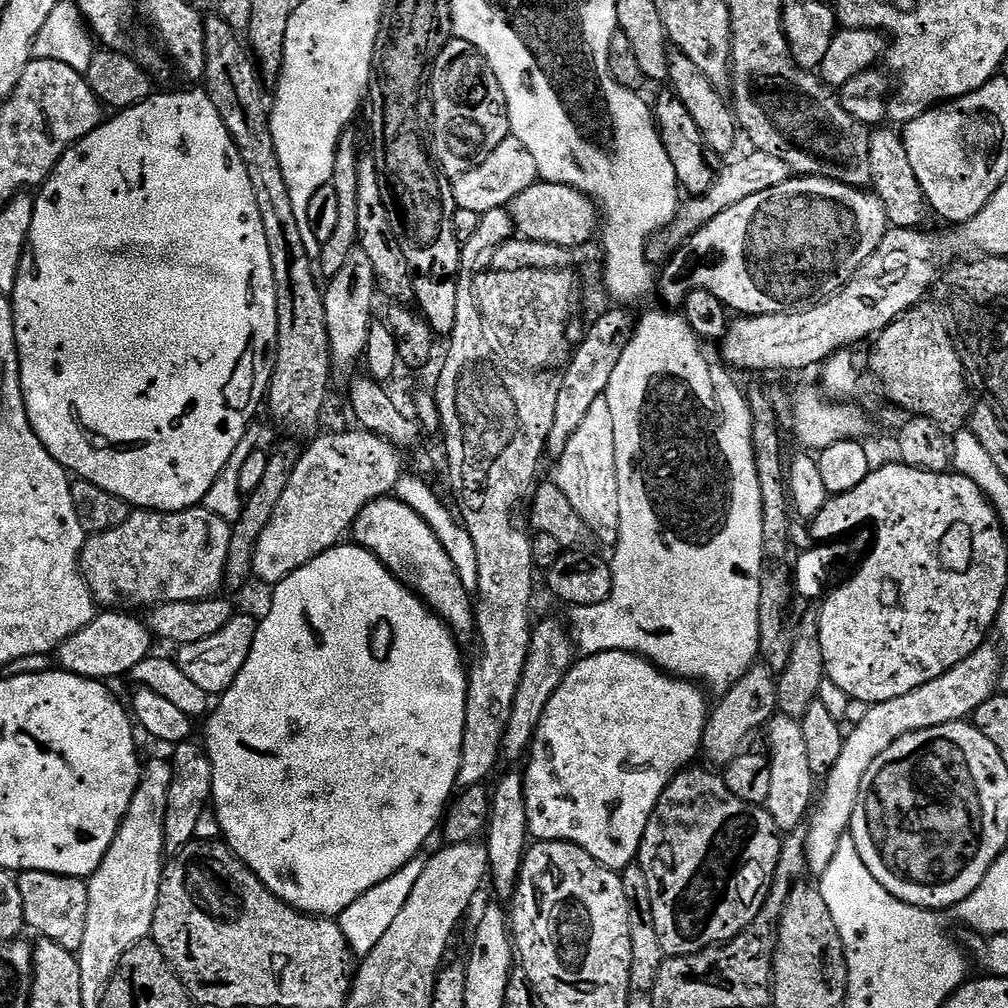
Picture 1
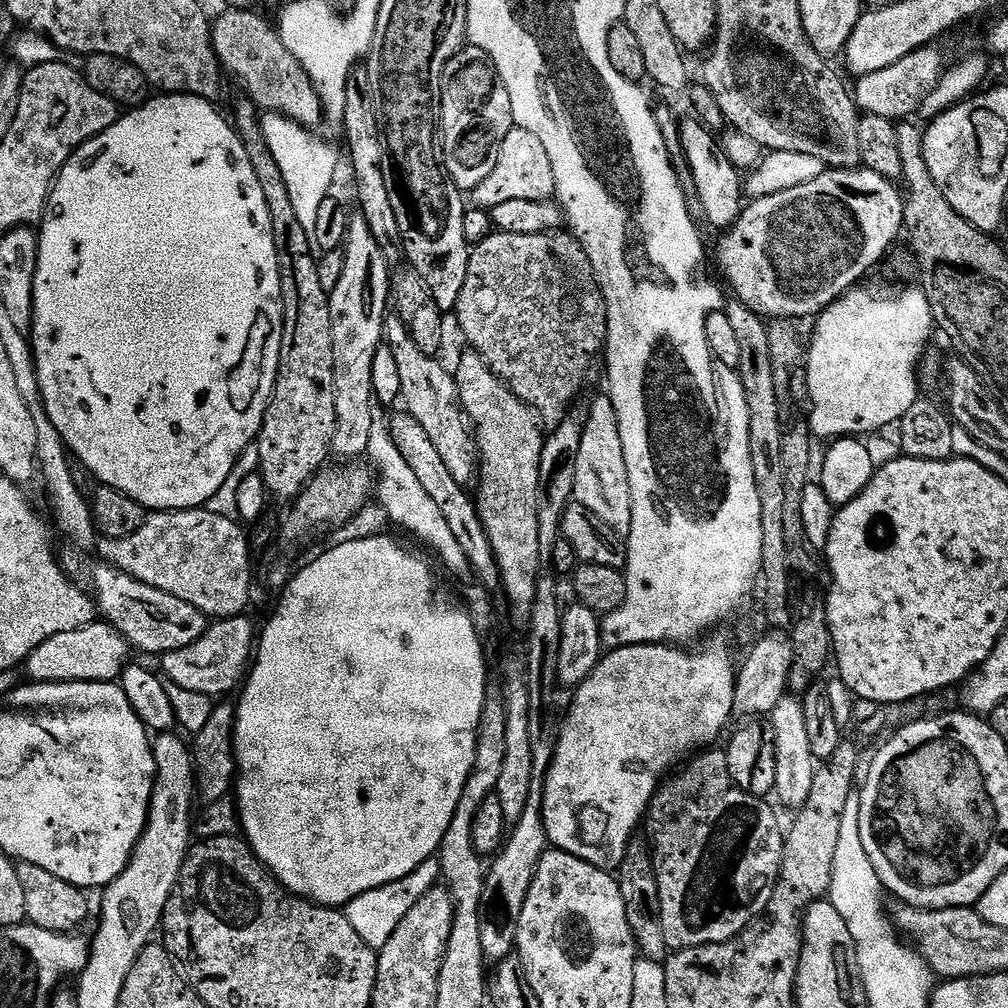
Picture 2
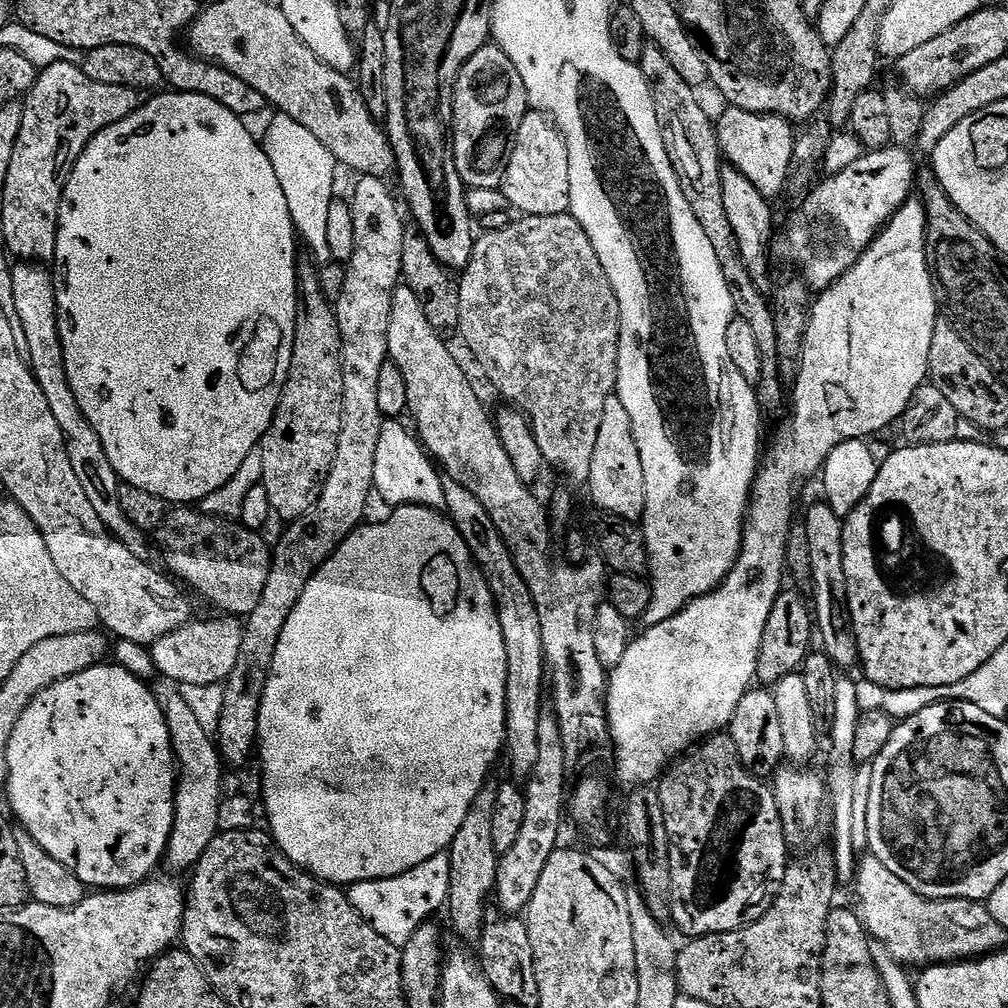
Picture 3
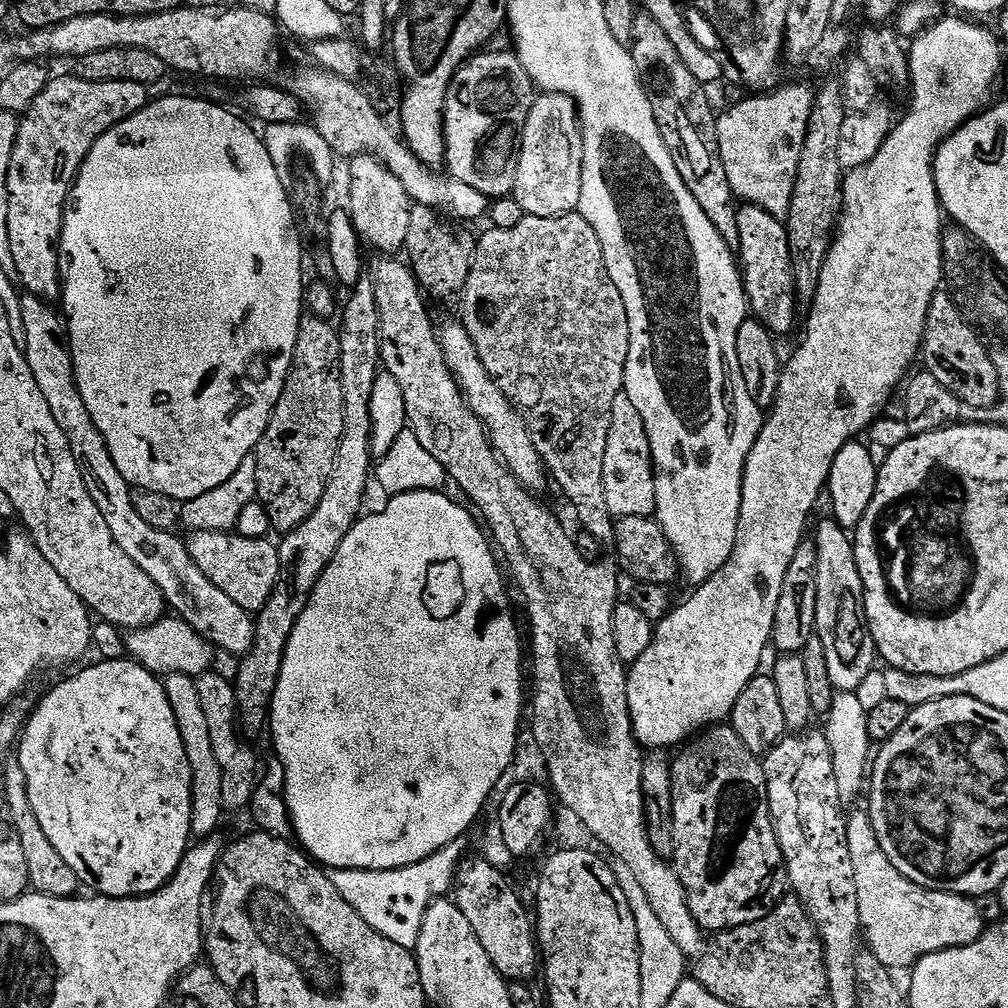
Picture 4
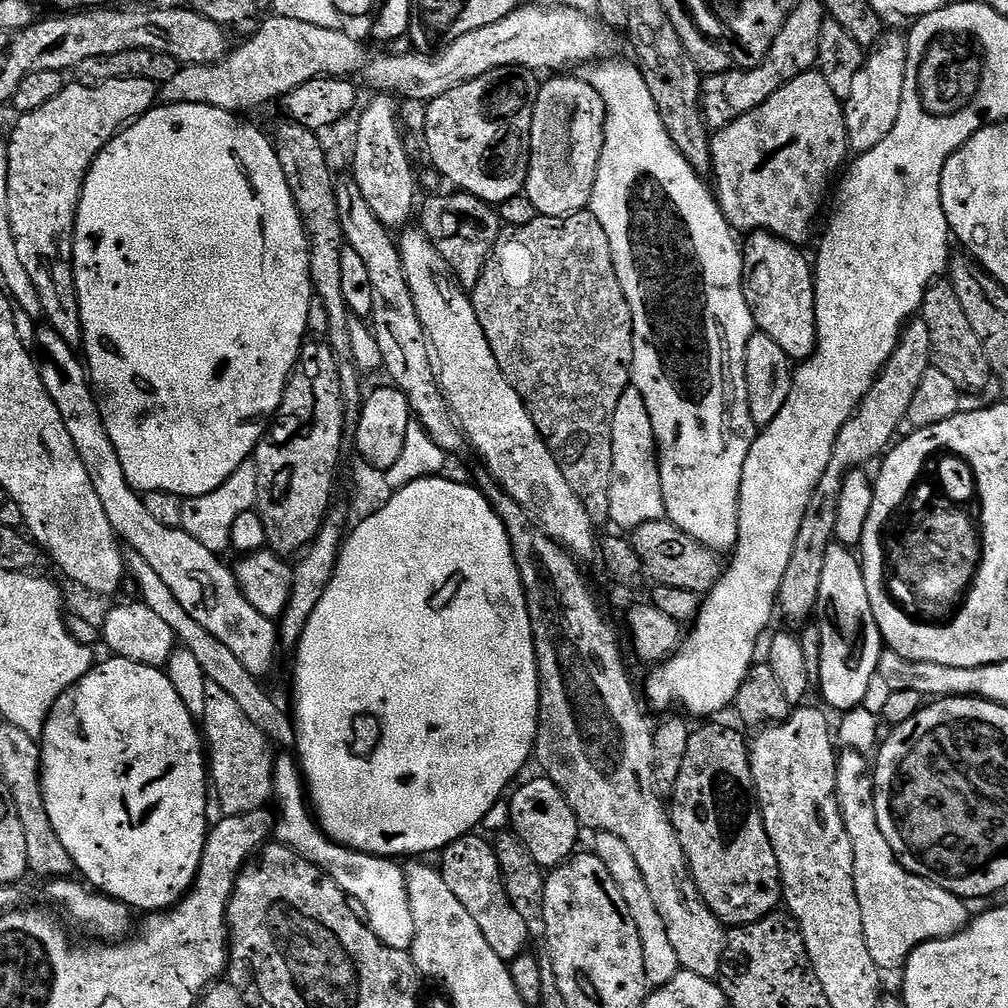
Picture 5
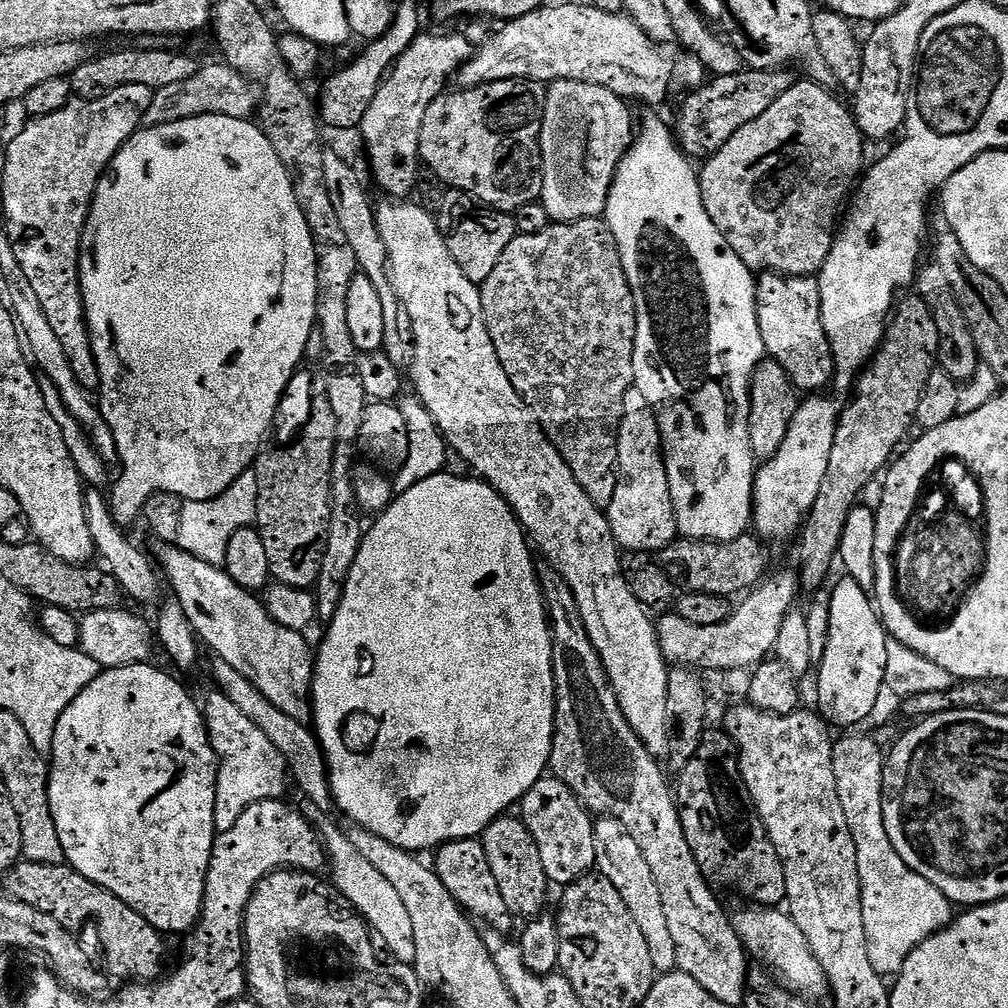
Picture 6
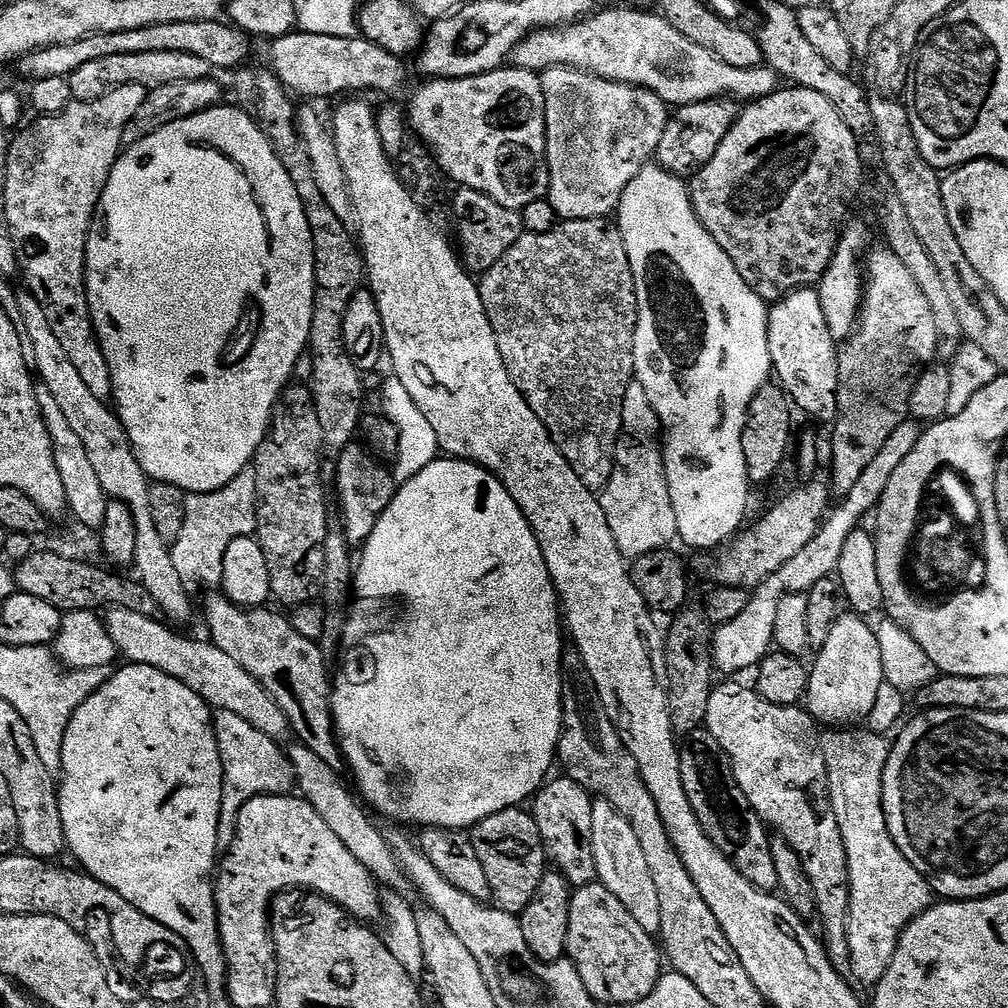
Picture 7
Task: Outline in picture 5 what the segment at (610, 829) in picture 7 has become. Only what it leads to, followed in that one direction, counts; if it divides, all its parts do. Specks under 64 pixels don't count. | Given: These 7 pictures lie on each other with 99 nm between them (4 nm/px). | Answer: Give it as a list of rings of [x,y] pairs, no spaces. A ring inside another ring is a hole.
[[[601,833],[595,837],[596,848],[594,855],[598,857],[603,871],[608,872],[607,879],[612,879],[611,887],[614,889],[614,896],[622,905],[623,911],[630,917],[631,923],[636,926],[636,933],[642,946],[642,958],[644,959],[644,977],[648,979],[649,985],[661,986],[669,984],[676,973],[681,971],[678,962],[678,954],[674,954],[674,946],[670,946],[670,938],[658,910],[654,906],[654,900],[650,898],[650,890],[646,890],[642,874],[638,870],[638,862],[626,850],[626,844],[621,839],[608,833]]]

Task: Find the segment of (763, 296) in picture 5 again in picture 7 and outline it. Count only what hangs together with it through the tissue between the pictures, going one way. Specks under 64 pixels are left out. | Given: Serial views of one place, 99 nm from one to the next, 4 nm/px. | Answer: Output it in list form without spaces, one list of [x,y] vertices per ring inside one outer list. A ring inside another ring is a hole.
[[[815,287],[797,288],[775,301],[768,310],[768,345],[772,371],[793,405],[816,420],[835,421],[838,414],[838,342],[830,334]]]

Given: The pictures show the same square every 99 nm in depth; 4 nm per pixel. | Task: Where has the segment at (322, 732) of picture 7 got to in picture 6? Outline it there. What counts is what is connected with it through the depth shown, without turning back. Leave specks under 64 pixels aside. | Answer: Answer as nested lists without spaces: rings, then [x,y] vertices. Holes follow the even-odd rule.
[[[160,542],[155,546],[157,547],[156,556],[154,554],[155,563],[163,579],[164,576],[168,579],[168,584],[172,587],[171,595],[182,606],[182,610],[186,610],[186,618],[197,637],[203,643],[205,640],[217,657],[234,666],[235,670],[244,675],[283,714],[299,724],[308,724],[314,716],[310,703],[314,652],[311,647],[308,649],[308,644],[304,641],[305,633],[286,630],[286,626],[278,626],[278,622],[270,618],[267,607],[261,601],[259,604],[249,589],[242,587],[238,581],[231,580],[227,571],[221,570],[217,565],[194,558],[194,554],[183,552],[172,542]]]

